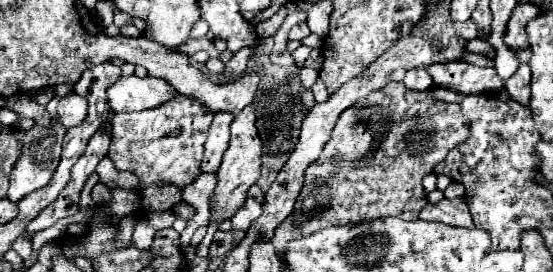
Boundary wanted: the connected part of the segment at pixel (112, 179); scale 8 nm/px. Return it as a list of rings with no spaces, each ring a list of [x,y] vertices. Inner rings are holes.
[[[105,157],[97,165],[97,175],[99,175],[99,181],[105,183],[109,189],[119,188],[127,191],[135,191],[141,188],[137,176],[129,172],[119,171],[109,157]]]

